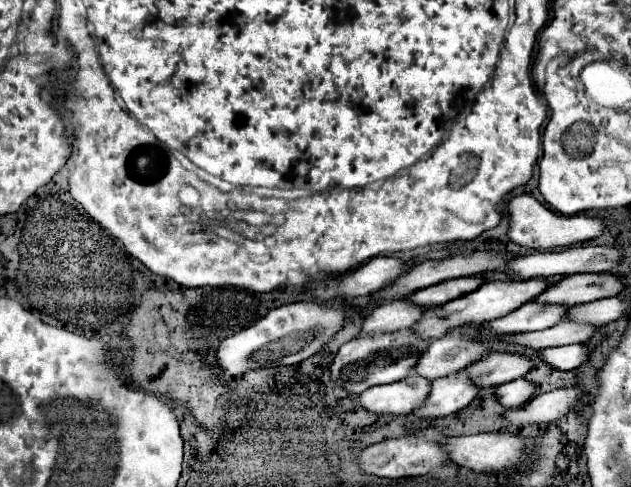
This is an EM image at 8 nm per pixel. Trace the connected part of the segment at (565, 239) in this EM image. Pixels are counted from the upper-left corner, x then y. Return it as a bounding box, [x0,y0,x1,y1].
[506,193,606,251]

